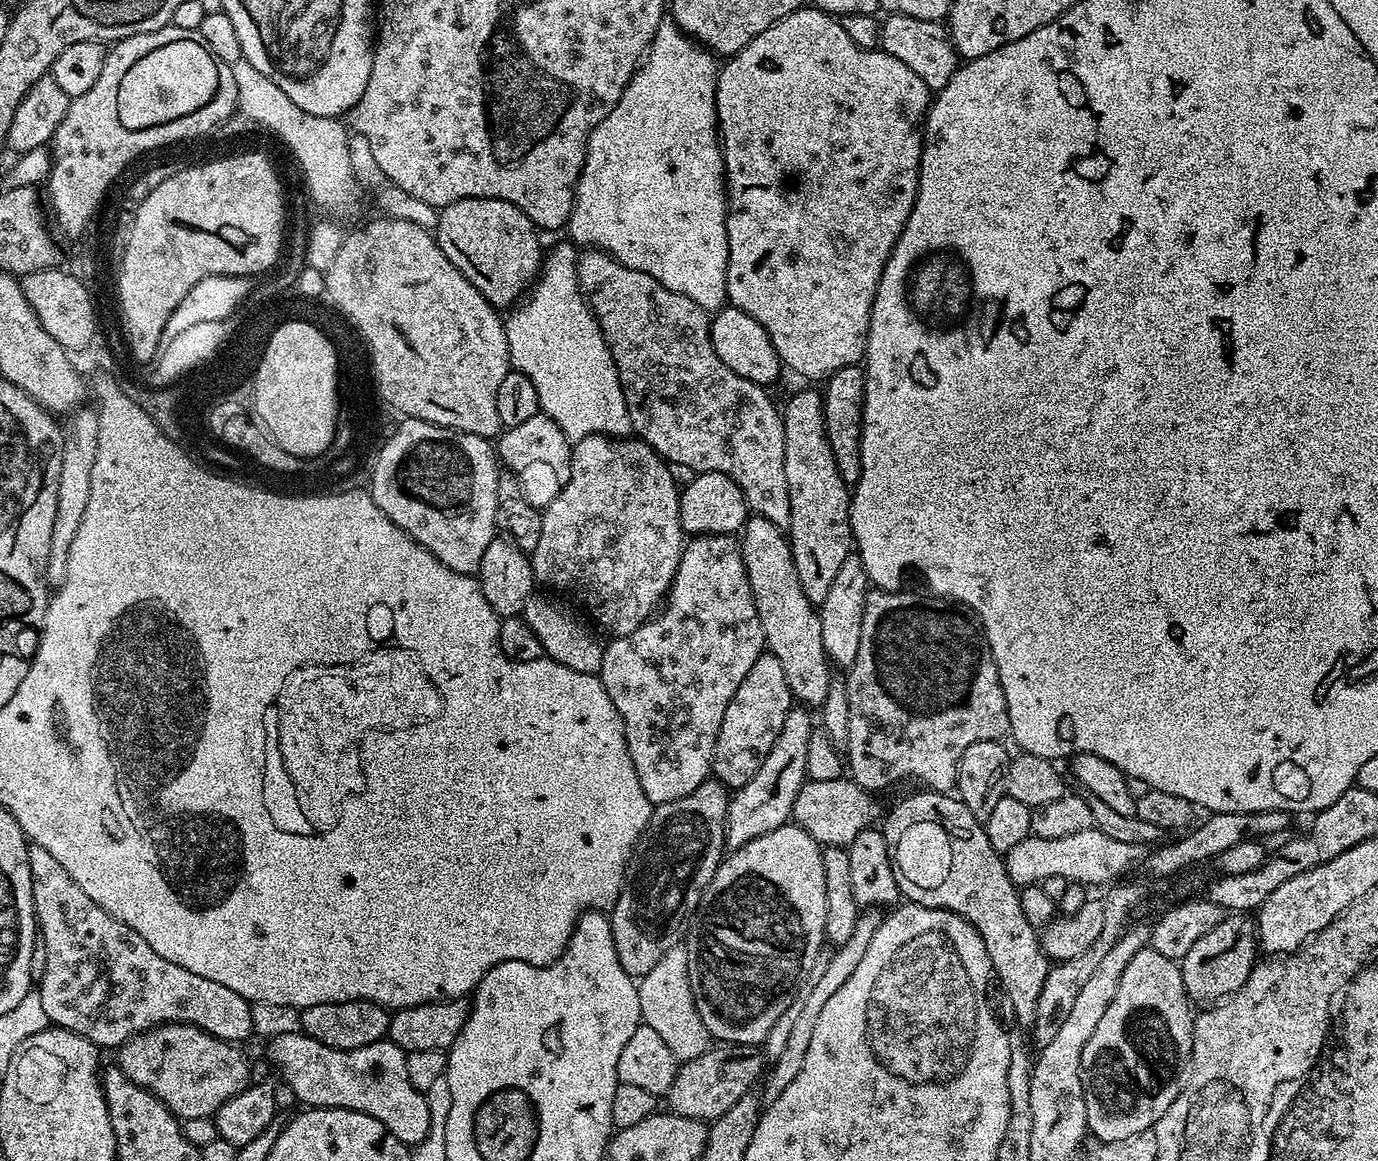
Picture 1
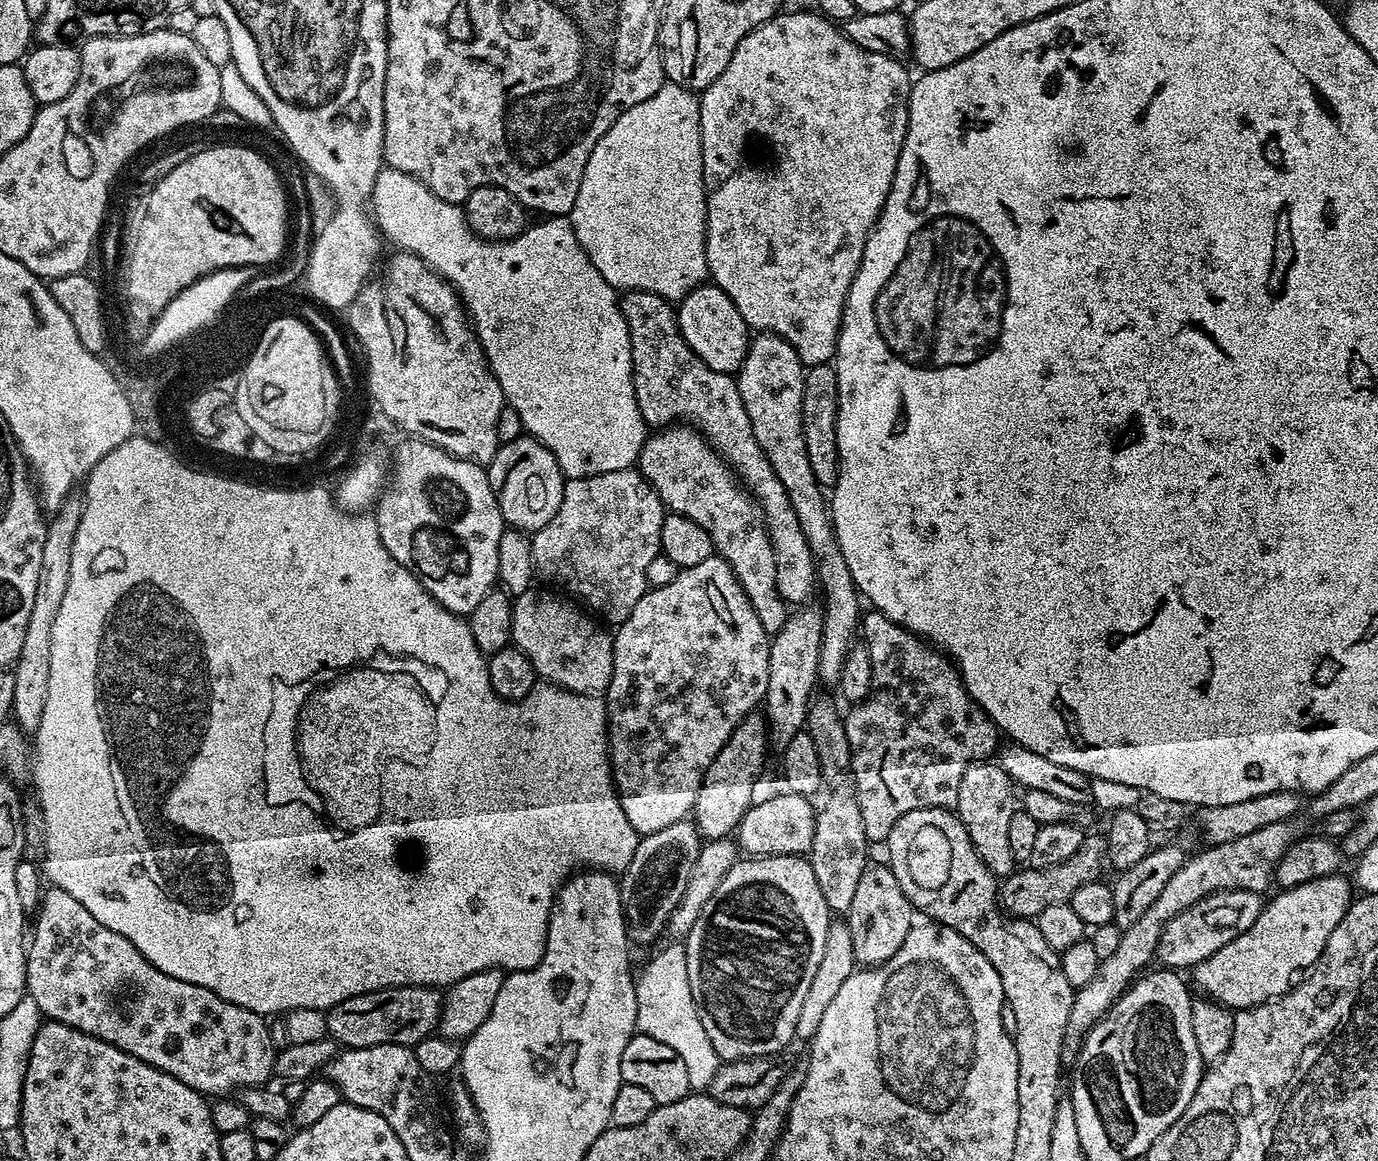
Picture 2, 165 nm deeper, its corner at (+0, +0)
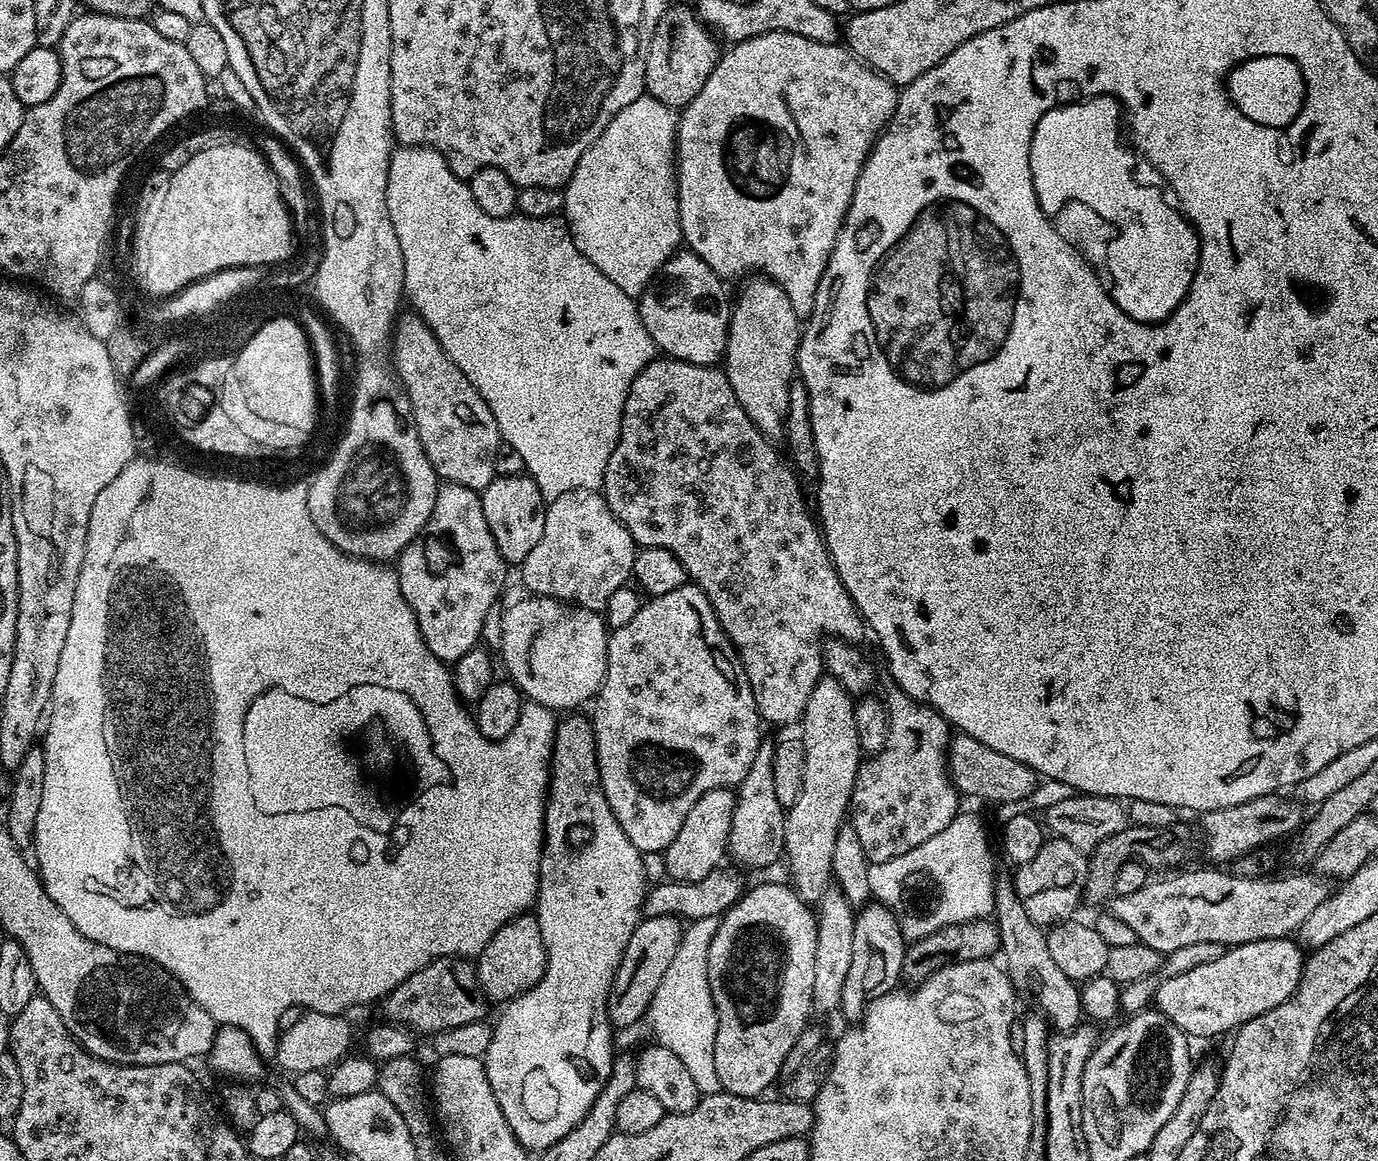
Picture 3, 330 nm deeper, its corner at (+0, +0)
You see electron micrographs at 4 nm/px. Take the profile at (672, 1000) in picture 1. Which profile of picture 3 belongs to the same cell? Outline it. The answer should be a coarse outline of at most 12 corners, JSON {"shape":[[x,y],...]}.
{"shape":[[717,917],[684,928],[643,1020],[619,1029],[621,1049],[648,1028],[705,1096],[718,1014],[708,951]]}

